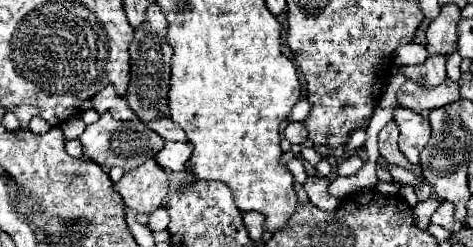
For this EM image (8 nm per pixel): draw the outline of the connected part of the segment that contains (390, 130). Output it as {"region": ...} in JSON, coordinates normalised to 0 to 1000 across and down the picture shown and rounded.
{"region":[[[822,494],[805,534],[801,534],[801,623],[831,672],[848,672],[848,680],[860,680],[877,704],[890,704],[890,672],[886,664],[869,664],[856,623],[848,623],[848,607],[839,599],[839,551],[844,551],[844,526],[835,510],[835,494]]]}

